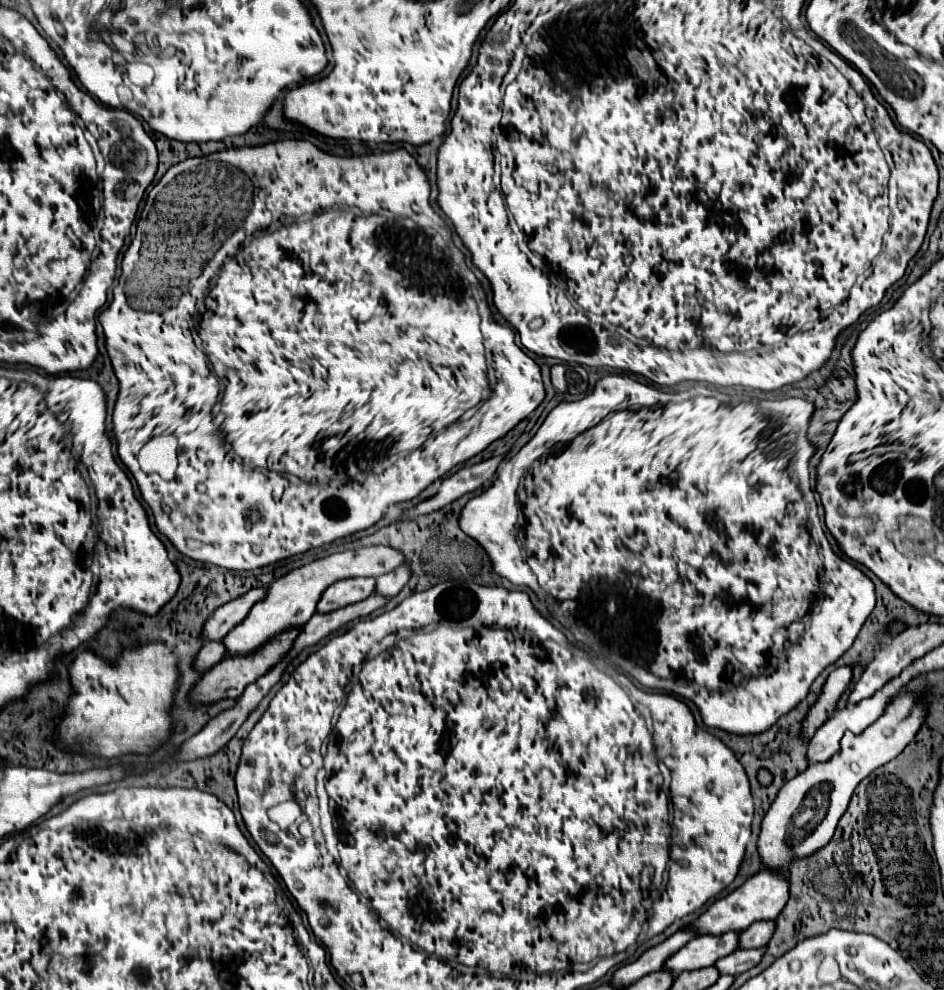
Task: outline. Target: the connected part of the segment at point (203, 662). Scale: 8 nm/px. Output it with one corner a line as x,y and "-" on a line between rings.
204,642
204,646
198,650
198,654
194,658
194,668
198,672
206,672
216,662
220,662
224,658
224,648
222,646
224,646
222,642

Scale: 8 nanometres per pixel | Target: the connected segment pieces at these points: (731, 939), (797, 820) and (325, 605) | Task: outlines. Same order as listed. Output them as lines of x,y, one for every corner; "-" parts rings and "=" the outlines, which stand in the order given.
722,934
720,938
698,936
674,952
662,966
662,970
680,974
684,970
700,970
706,966
714,966
716,960
732,954
736,950
738,934
=
904,692
884,710
882,718
876,720
864,734
844,734
842,750
828,764
808,766
802,774
782,786
776,800
762,818
758,836
758,854
762,868
788,872
790,864
798,858
812,856
824,848
834,836
836,824
848,808
848,802
856,786
878,766
890,762
904,750
904,746
916,736
924,722
924,706
916,700
916,694
=
348,578
348,580
338,580
332,586
328,586
318,604
316,604
316,612
326,614
338,608
344,608
348,604
356,604
360,600
366,600
372,590
374,590
374,578

